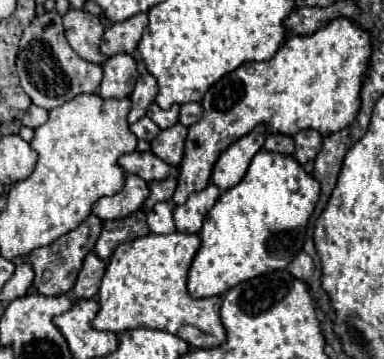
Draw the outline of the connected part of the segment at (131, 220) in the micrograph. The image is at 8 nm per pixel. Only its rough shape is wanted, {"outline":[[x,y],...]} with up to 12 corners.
{"outline":[[145,212],[103,224],[95,254],[107,262],[117,244],[147,236]]}

